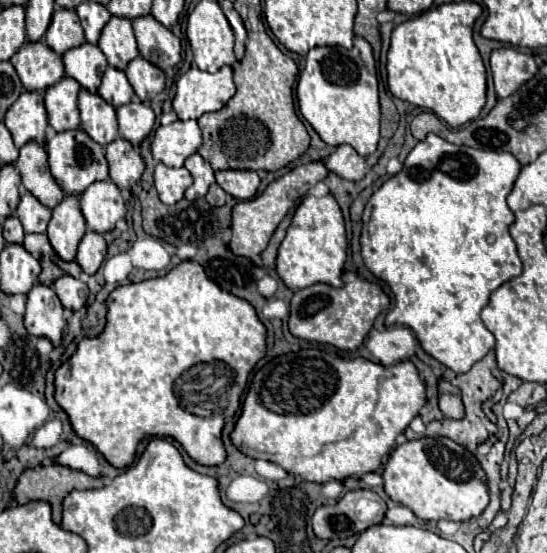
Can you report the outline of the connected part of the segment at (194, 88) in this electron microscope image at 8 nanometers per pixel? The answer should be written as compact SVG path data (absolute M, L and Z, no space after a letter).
M191 66L177 80L173 110L179 116L179 120L199 118L207 112L221 110L233 94L235 94L235 84L233 84L231 66L223 66L215 74Z

